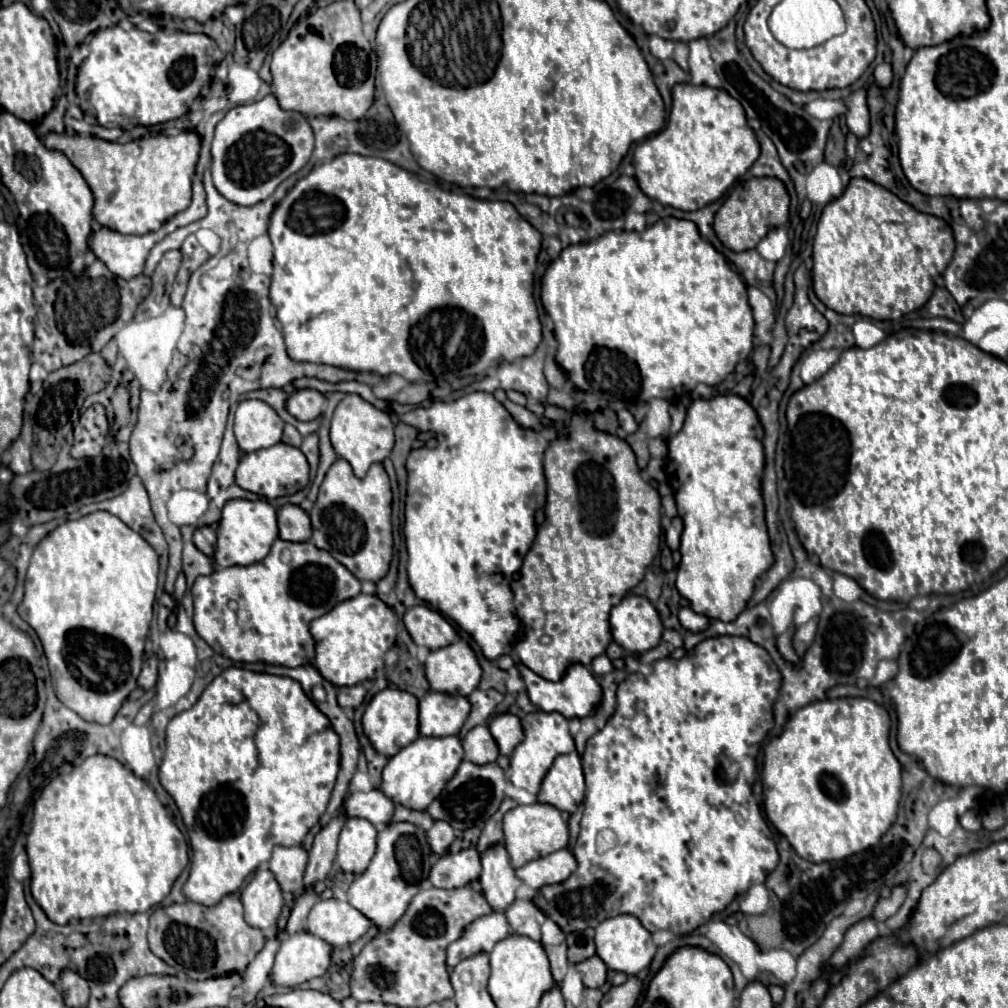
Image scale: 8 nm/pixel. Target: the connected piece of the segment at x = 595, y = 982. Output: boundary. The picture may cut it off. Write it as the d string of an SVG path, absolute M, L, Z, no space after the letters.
M592 956L592 958L576 964L574 968L576 968L576 972L582 974L582 982L586 988L600 988L608 978L608 970L606 970L604 962L600 962L598 956Z

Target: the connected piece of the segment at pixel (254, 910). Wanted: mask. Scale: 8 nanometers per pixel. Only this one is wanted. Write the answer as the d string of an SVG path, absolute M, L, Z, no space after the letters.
M266 868L256 870L248 886L242 890L240 900L244 904L244 920L252 928L268 930L276 924L280 910L284 906L282 890Z

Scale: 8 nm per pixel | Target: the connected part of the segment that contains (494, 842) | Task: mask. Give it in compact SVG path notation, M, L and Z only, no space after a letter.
M504 800L502 806L500 806L500 810L498 810L492 818L488 818L488 822L484 824L484 830L482 830L482 834L480 834L478 846L476 846L478 854L484 854L488 848L498 846L498 844L504 842L504 834L502 834L502 818L504 818L504 814L506 814L510 808L514 808L514 804L512 804L510 800Z

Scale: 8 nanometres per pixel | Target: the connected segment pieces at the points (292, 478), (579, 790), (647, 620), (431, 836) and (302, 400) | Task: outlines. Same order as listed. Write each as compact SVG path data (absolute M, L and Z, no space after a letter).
M278 442L276 446L244 454L240 460L240 466L236 468L236 484L262 498L274 500L278 496L296 494L296 492L304 490L308 486L308 470L310 468L308 468L306 456L300 452L300 448Z
M576 752L562 754L554 760L552 768L542 780L538 802L550 804L560 812L574 814L584 800L584 774L580 756Z
M626 596L610 612L612 638L626 652L642 654L658 646L662 638L662 620L644 596Z
M434 820L432 828L426 832L426 838L428 838L428 844L430 844L432 852L442 856L442 854L448 854L450 844L454 842L456 834L454 834L454 830L452 830L452 826L448 822Z
M308 388L294 392L286 402L288 412L302 422L316 420L322 414L322 406L324 406L324 396L316 390L308 390Z

